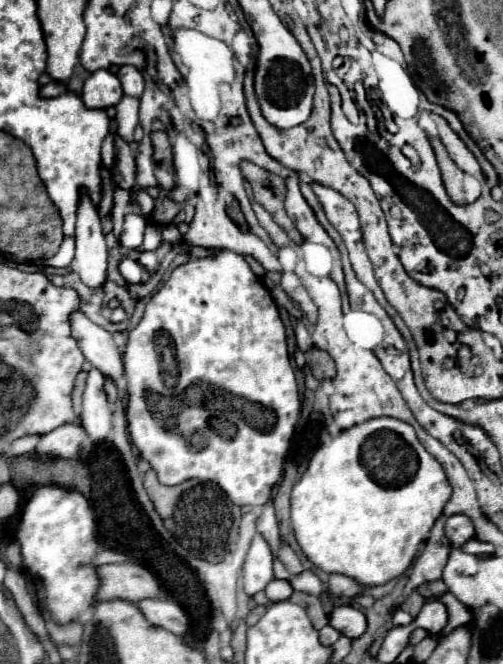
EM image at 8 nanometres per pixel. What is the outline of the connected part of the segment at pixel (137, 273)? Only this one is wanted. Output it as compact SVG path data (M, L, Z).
M124 258L120 262L120 274L124 276L124 280L128 284L138 284L142 280L142 274L144 274L144 266L138 262L138 260L132 260L132 258Z

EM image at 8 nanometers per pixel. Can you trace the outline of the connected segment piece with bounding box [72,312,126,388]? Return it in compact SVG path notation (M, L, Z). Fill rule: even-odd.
M82 312L72 314L72 336L76 338L84 358L98 368L108 380L112 380L116 386L126 386L126 374L124 374L124 356L114 346L114 338L108 330L102 326L90 322Z

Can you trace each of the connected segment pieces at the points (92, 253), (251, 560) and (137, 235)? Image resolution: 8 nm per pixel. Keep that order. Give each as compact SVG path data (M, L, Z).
M86 194L80 198L78 222L75 226L75 256L72 270L80 280L98 290L106 282L106 240L100 226L100 216Z
M256 534L244 562L244 590L246 594L256 594L272 580L274 552L262 534Z
M128 214L124 220L124 228L122 228L122 236L120 236L120 244L124 248L140 248L142 244L142 236L144 236L144 228L146 228L146 220L138 214Z

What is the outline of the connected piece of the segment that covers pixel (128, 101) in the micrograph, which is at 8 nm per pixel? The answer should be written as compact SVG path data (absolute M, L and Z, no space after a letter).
M124 96L116 106L118 134L126 142L132 142L132 134L138 124L138 110L140 110L140 98L134 98L134 96Z

